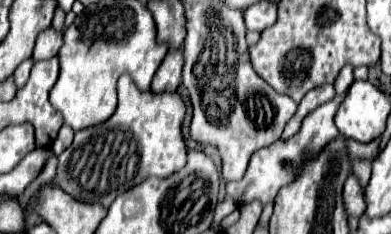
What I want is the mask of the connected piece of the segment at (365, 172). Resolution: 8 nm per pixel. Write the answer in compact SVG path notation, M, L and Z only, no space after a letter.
M357 159L357 163L353 163L353 173L363 185L367 185L371 177L371 159Z

